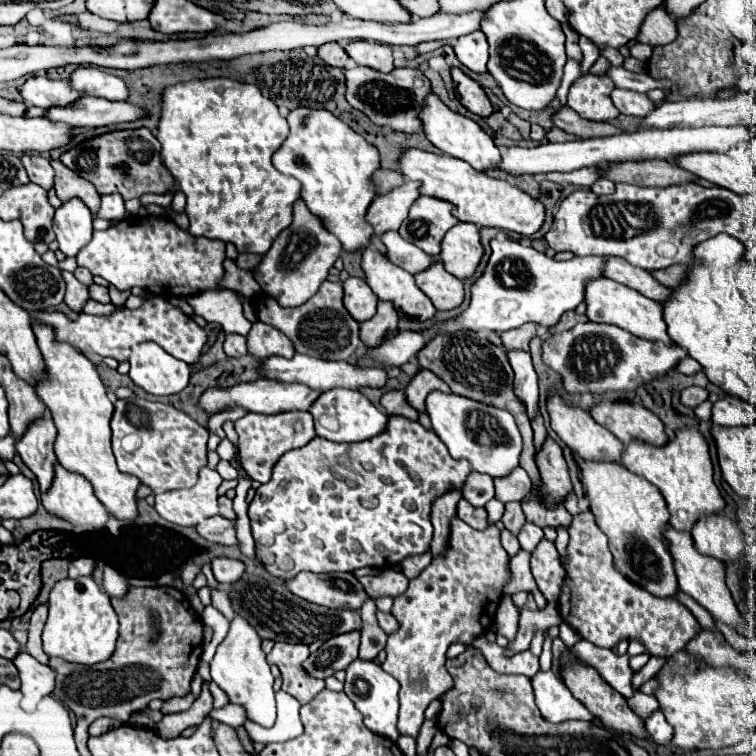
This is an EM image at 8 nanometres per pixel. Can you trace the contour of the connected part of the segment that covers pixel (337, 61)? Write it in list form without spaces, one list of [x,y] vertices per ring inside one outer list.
[[[326,43],[326,45],[318,47],[318,57],[332,67],[342,67],[344,69],[346,63],[348,63],[348,55],[338,43]]]

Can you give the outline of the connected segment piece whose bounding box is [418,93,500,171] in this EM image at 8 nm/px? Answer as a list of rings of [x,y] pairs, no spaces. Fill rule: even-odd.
[[[430,93],[426,95],[424,99],[424,107],[422,111],[418,113],[418,119],[422,123],[422,131],[426,135],[426,139],[438,147],[442,153],[446,155],[452,155],[452,157],[458,157],[466,163],[470,163],[474,169],[478,171],[484,171],[488,167],[496,167],[496,163],[500,161],[500,151],[498,147],[492,143],[492,137],[486,135],[472,119],[448,109],[436,93]]]

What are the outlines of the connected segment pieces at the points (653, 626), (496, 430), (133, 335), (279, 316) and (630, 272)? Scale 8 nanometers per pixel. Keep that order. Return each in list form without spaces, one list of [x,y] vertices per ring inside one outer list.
[[[590,511],[576,515],[570,525],[566,579],[558,607],[564,621],[576,633],[586,641],[608,649],[612,649],[620,639],[640,639],[648,647],[650,655],[668,657],[674,651],[682,651],[700,631],[698,621],[682,603],[676,599],[660,601],[614,569],[608,539],[594,523],[594,515]]]
[[[432,391],[426,399],[426,411],[432,421],[434,433],[442,439],[454,459],[466,459],[476,473],[486,473],[492,479],[506,477],[514,467],[518,467],[518,459],[522,453],[522,437],[516,427],[514,417],[506,409],[490,407],[468,397],[446,395],[440,391]]]
[[[160,295],[150,297],[138,309],[122,307],[122,309],[116,309],[114,313],[110,313],[110,315],[86,315],[86,313],[80,313],[78,321],[70,321],[62,313],[32,313],[32,317],[52,325],[54,331],[56,331],[58,341],[70,343],[80,351],[90,349],[90,351],[98,353],[100,357],[112,357],[118,363],[130,359],[130,349],[134,345],[154,341],[166,353],[174,355],[176,359],[182,359],[188,365],[194,365],[194,363],[200,361],[202,349],[204,349],[204,345],[208,341],[206,331],[202,327],[198,327],[192,317],[182,313],[180,307],[174,307],[170,301],[166,301]]]
[[[324,281],[320,285],[318,293],[314,297],[310,297],[308,303],[304,303],[300,307],[282,309],[274,299],[270,299],[266,295],[256,295],[254,305],[256,305],[258,319],[262,323],[268,323],[268,325],[280,329],[282,333],[286,333],[286,337],[290,337],[290,341],[294,343],[296,353],[304,353],[304,355],[318,357],[318,359],[340,361],[340,359],[350,359],[350,355],[362,343],[358,337],[360,325],[346,313],[344,305],[342,305],[342,295],[344,293],[342,293],[340,283]]]
[[[608,257],[604,273],[606,273],[606,277],[610,277],[610,279],[626,285],[626,287],[636,289],[638,293],[642,293],[642,295],[646,295],[658,303],[664,303],[672,295],[672,289],[658,283],[650,271],[634,267],[634,265],[630,265],[618,257]]]

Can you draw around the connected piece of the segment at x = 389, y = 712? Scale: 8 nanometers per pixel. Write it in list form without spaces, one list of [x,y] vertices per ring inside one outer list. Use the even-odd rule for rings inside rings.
[[[356,659],[354,663],[350,663],[350,667],[346,669],[346,681],[344,681],[344,693],[354,701],[354,705],[356,705],[356,709],[364,715],[364,725],[372,731],[372,733],[376,733],[376,735],[382,735],[382,737],[386,737],[386,739],[390,739],[390,741],[398,741],[398,737],[400,737],[400,731],[398,731],[398,727],[396,727],[396,723],[398,723],[398,689],[400,689],[400,685],[398,685],[398,681],[392,677],[392,675],[388,675],[378,663],[374,663],[374,661],[360,661],[360,659]],[[356,679],[364,679],[368,685],[370,685],[370,691],[366,693],[366,695],[360,695],[358,691],[356,691],[356,687],[354,687],[354,681]]]

